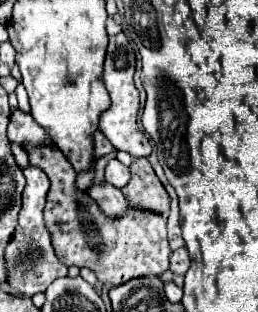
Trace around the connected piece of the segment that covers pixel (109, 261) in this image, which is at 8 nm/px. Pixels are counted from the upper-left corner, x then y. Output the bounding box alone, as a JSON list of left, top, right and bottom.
[24,146,170,286]

